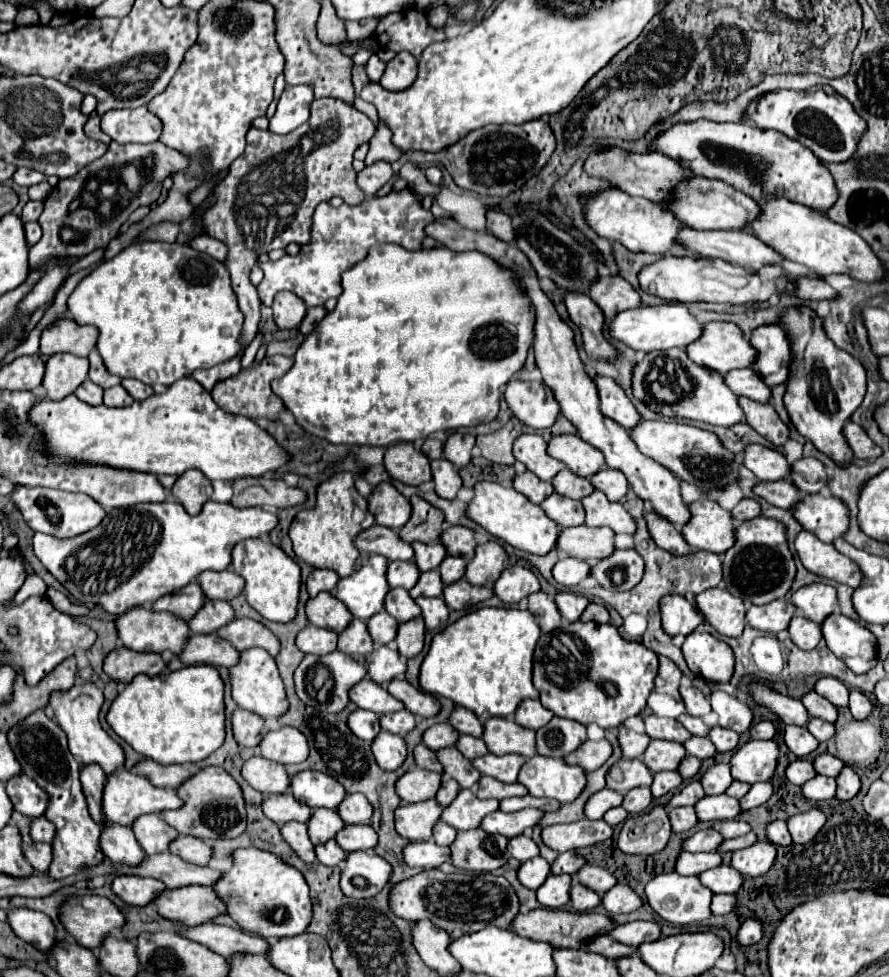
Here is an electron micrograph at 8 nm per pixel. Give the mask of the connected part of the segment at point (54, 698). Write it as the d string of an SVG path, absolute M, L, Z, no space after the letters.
M85 682L85 684L75 684L73 688L65 690L65 692L51 692L49 698L49 706L55 712L57 724L65 730L67 738L69 738L69 750L75 758L79 758L81 764L91 764L97 762L105 774L111 774L113 770L117 770L117 766L121 766L125 762L123 750L121 746L101 728L99 724L99 710L103 704L103 692L99 686L95 686L93 682Z

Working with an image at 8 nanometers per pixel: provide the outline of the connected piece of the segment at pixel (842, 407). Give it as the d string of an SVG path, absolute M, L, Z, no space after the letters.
M791 306L779 316L791 342L791 366L785 382L783 404L797 432L811 440L817 450L831 456L837 464L851 462L851 448L843 440L843 424L865 396L865 368L845 350L839 350L823 330L823 320L811 308Z

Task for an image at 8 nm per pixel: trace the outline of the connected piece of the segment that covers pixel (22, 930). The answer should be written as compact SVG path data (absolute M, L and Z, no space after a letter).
M29 908L7 910L7 924L25 942L35 944L41 952L47 952L55 942L55 926L43 912Z

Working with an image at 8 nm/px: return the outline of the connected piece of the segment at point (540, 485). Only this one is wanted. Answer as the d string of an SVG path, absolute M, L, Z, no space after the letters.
M523 472L523 474L517 474L513 478L513 488L521 494L525 494L531 502L535 504L541 504L545 500L545 496L549 496L553 492L553 486L551 482L543 482L539 480L533 472Z

